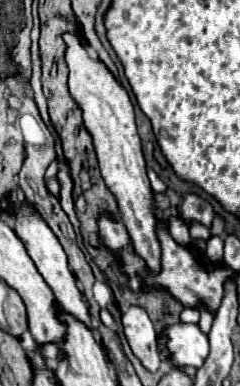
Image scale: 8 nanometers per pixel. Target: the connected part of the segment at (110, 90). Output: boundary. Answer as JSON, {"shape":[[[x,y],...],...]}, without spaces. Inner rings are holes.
{"shape":[[[64,33],[62,39],[66,43],[64,59],[70,69],[68,89],[72,99],[78,103],[82,111],[84,127],[92,137],[102,177],[118,201],[120,215],[130,233],[134,249],[142,259],[146,259],[146,265],[150,267],[150,271],[158,273],[160,245],[154,231],[156,217],[152,209],[152,187],[146,177],[146,163],[142,155],[140,137],[136,133],[134,109],[132,109],[128,91],[122,87],[122,83],[112,75],[112,71],[102,61],[96,61],[88,55],[86,41],[78,33]]]}

